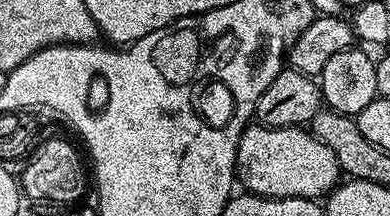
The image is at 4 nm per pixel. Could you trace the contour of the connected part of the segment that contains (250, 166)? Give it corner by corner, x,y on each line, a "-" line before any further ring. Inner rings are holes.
250,124
245,127
237,145
236,177
248,193
259,197
321,200
338,185
342,174
335,152
300,126
275,128

